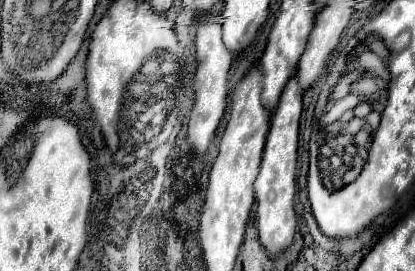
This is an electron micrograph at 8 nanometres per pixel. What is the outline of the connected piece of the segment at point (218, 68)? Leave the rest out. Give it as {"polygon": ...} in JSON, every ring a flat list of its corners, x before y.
{"polygon":[[203,19,197,29,195,37,197,45,197,73,195,73,195,103,191,109,189,117,189,129,187,129,187,141,197,153,205,153,217,127,219,121,225,113,227,107,227,77,229,77,229,67,231,67,231,51,223,45,221,39,221,23,215,19]]}

